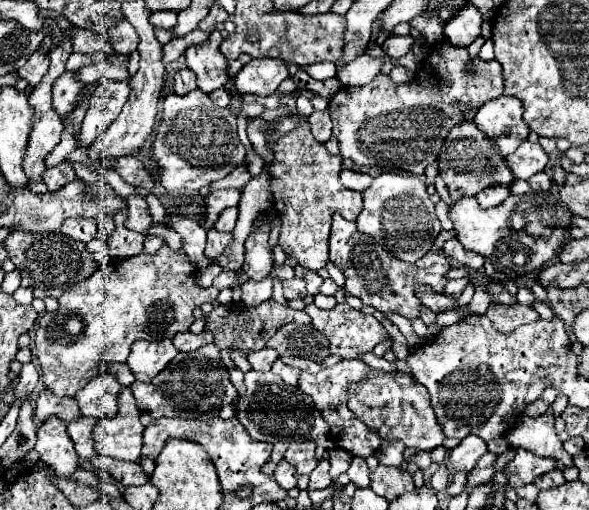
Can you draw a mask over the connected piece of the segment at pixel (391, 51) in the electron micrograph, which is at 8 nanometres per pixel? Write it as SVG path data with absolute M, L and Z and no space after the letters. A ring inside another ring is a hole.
M392 35L392 37L388 37L388 39L384 41L382 49L386 51L388 57L398 59L398 57L406 55L406 53L412 49L412 45L414 45L414 39L412 39L410 35L408 35L408 37L396 37L396 35Z

